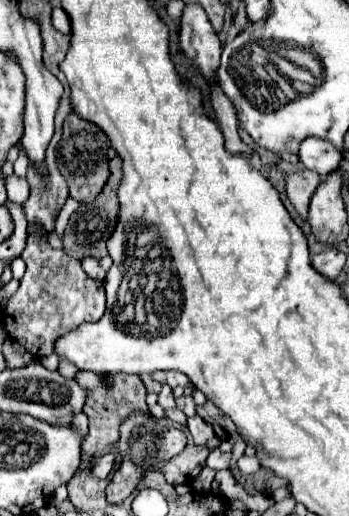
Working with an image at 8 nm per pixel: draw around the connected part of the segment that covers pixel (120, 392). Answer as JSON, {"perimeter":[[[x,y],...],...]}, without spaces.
{"perimeter":[[[77,372],[77,382],[89,390],[89,398],[83,408],[83,412],[89,416],[89,434],[85,436],[83,458],[85,458],[85,464],[89,464],[95,456],[101,454],[101,450],[109,450],[109,446],[115,446],[119,442],[119,426],[135,410],[149,414],[149,408],[145,404],[147,392],[141,378],[135,374],[115,374],[111,378],[111,388],[105,386],[103,374],[95,374],[95,372]]]}

